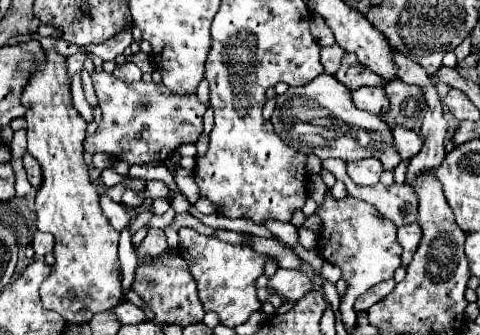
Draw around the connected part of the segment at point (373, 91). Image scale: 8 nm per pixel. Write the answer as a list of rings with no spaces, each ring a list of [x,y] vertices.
[[[361,86],[361,88],[355,88],[355,90],[349,90],[351,92],[351,100],[357,108],[361,110],[369,110],[373,114],[379,114],[381,110],[387,108],[387,100],[385,100],[385,92],[381,86]]]

